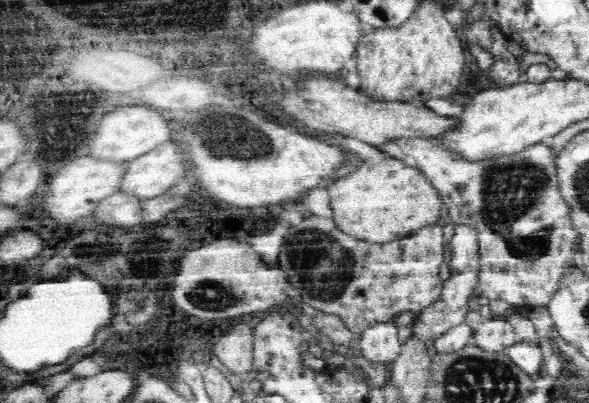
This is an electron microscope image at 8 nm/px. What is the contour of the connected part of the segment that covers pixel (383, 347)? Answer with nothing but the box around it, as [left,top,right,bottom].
[360,320,402,362]

